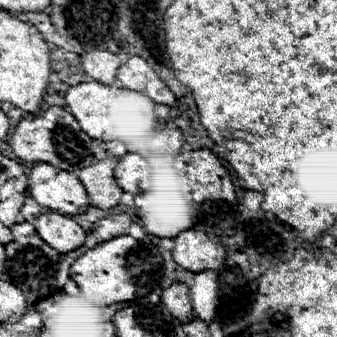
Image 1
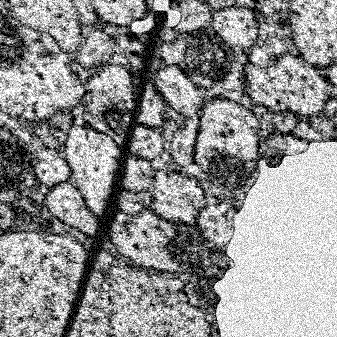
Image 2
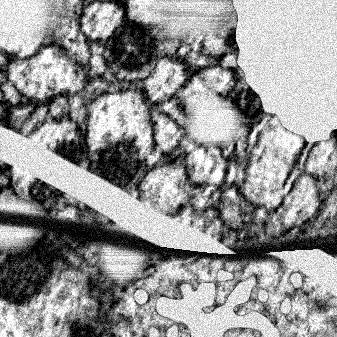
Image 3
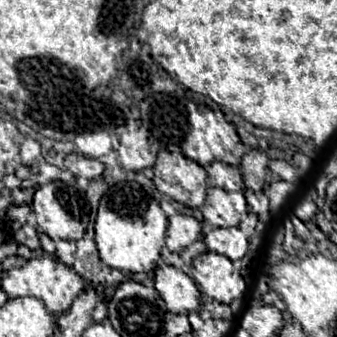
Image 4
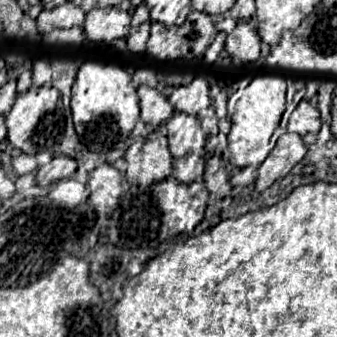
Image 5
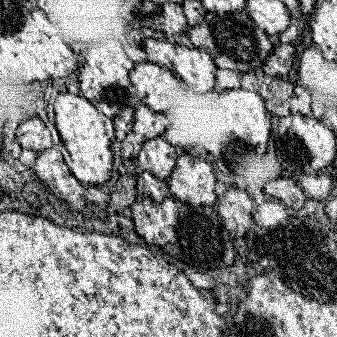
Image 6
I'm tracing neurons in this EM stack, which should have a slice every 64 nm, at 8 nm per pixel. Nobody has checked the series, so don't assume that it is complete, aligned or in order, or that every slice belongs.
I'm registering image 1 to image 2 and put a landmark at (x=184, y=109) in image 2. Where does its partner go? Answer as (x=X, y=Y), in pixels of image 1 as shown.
(x=78, y=234)

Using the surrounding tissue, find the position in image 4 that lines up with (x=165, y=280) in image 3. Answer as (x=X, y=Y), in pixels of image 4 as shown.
(x=189, y=69)

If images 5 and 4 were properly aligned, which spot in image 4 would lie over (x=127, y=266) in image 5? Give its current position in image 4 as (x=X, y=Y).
(x=155, y=74)

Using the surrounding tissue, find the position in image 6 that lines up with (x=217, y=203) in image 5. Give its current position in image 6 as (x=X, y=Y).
(x=122, y=216)

